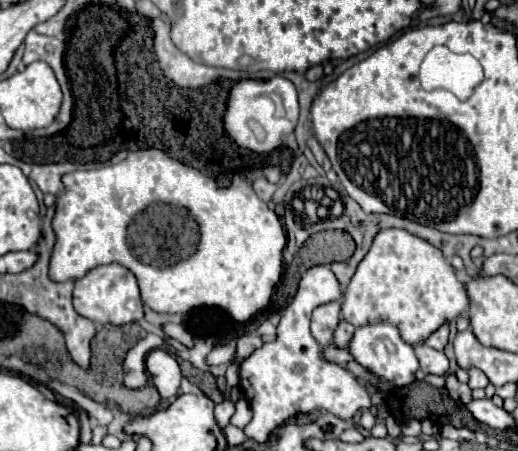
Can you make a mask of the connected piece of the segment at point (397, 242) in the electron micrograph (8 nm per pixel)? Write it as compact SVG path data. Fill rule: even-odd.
M398 228L376 234L342 300L342 318L346 322L356 328L370 322L390 322L398 326L408 344L424 342L434 330L466 310L468 296L464 284L458 282L456 270L444 254L426 240Z

